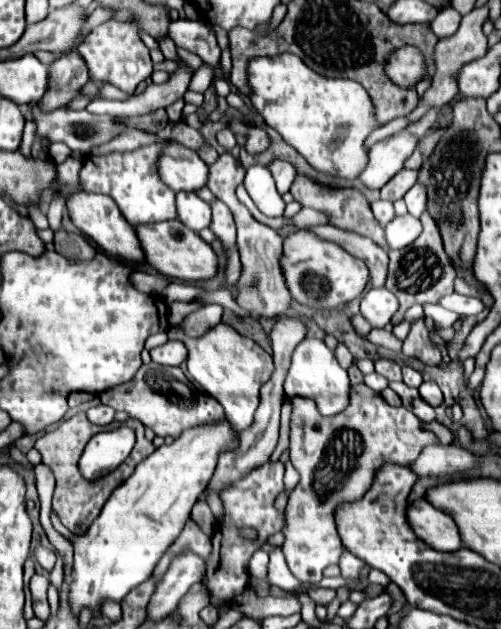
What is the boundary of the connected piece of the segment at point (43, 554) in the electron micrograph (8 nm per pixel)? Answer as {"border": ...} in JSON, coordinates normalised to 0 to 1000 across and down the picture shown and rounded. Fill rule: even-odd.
{"border":[[[72,868],[68,874],[64,874],[64,884],[68,884],[68,890],[92,906],[92,903],[100,903],[104,906],[104,900],[108,900],[108,893],[112,893],[112,881],[100,874],[100,871],[88,871],[88,868]]]}

